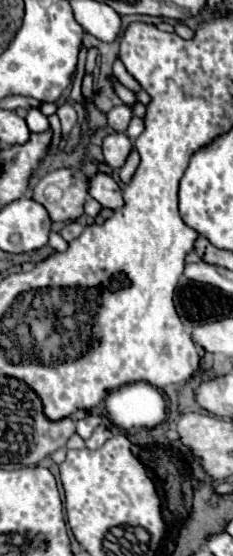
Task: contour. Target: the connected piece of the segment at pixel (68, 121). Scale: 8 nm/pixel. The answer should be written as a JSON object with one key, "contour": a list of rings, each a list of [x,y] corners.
{"contour":[[[64,103],[62,106],[60,106],[57,109],[56,114],[60,119],[62,129],[62,137],[59,145],[59,151],[63,152],[68,134],[77,124],[78,116],[74,108],[69,103]]]}

